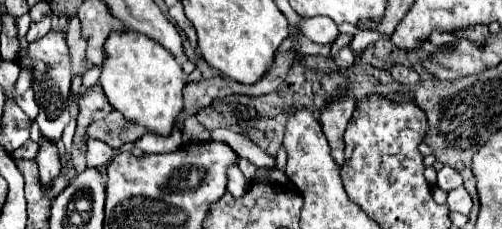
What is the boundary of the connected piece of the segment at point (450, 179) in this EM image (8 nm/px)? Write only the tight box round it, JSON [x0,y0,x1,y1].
[437,167,463,191]

